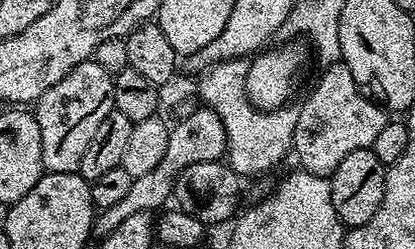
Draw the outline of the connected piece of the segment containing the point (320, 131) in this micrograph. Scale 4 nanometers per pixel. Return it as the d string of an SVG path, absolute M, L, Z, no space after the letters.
M342 61L323 68L316 79L316 88L304 99L304 104L299 104L297 113L297 124L294 125L292 151L298 162L299 170L309 171L311 175L323 175L331 177L334 169L338 169L349 153L354 149L366 149L371 147L374 137L386 129L390 121L390 115L379 103L373 101L354 81L354 73Z

